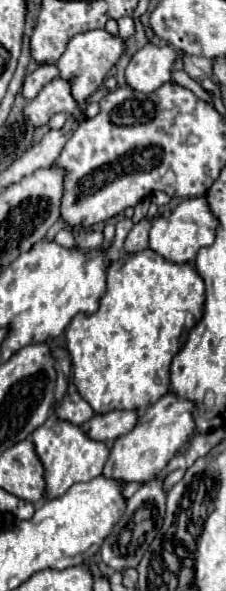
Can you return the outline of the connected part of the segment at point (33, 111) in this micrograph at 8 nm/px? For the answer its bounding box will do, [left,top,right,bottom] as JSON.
[23,77,81,127]

